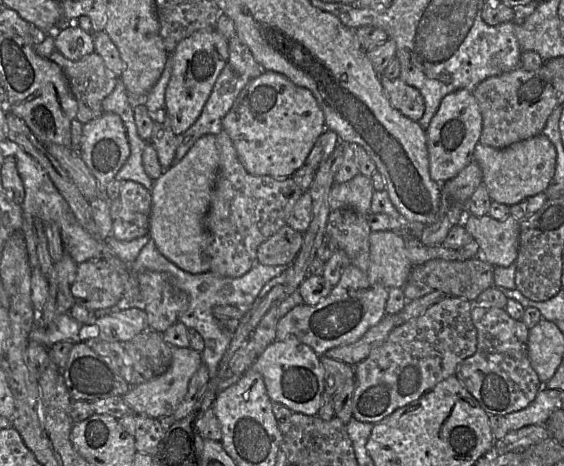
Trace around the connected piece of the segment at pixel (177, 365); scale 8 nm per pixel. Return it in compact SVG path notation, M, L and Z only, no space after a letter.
M171 346L172 361L165 373L145 383L133 385L123 400L136 414L168 421L176 411L188 390L190 379L202 364L202 355L192 348Z

